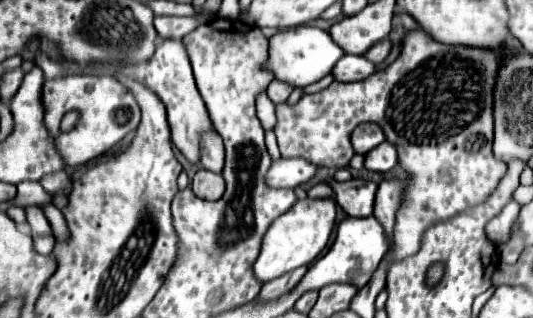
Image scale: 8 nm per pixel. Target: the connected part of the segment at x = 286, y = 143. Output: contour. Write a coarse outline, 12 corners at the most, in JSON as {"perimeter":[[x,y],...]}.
{"perimeter":[[426,31],[370,79],[276,105],[282,157],[348,167],[378,123],[410,173],[388,259],[484,201],[516,49]]}

